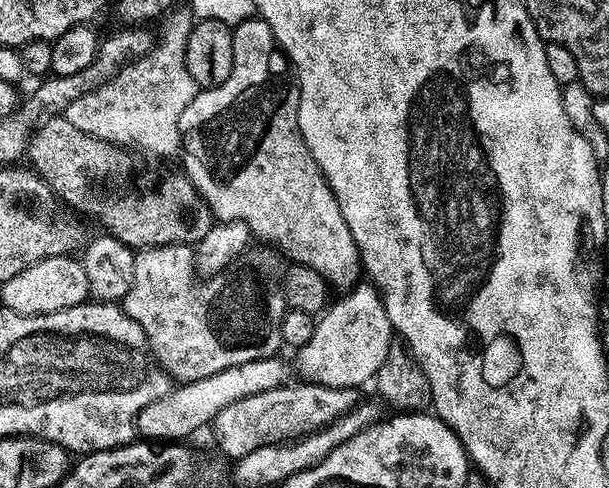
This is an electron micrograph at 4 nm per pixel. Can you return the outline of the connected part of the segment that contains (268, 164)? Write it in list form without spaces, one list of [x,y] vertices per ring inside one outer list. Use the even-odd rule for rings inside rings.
[[[261,18],[245,20],[233,29],[233,33],[234,61],[232,62],[232,74],[228,74],[228,78],[223,84],[216,84],[213,88],[202,88],[195,91],[192,102],[182,115],[183,121],[199,120],[202,123],[196,125],[191,132],[187,131],[183,135],[180,148],[182,151],[181,156],[183,155],[183,166],[181,165],[181,167],[184,169],[184,175],[191,180],[196,191],[206,199],[207,206],[209,206],[211,212],[214,213],[219,221],[242,220],[248,225],[251,233],[257,239],[258,236],[262,239],[259,241],[277,248],[279,252],[285,254],[289,259],[291,256],[294,259],[293,263],[295,265],[303,264],[312,270],[322,273],[331,289],[338,290],[338,288],[342,288],[341,290],[349,290],[363,279],[362,254],[358,251],[358,244],[352,238],[352,230],[348,230],[348,222],[336,202],[334,192],[330,189],[330,184],[326,181],[326,175],[320,170],[316,158],[312,158],[312,154],[302,137],[302,131],[298,125],[298,85],[295,77],[292,75],[292,65],[286,59],[286,53],[279,48],[278,39],[274,37],[274,31],[270,29],[266,20]]]

